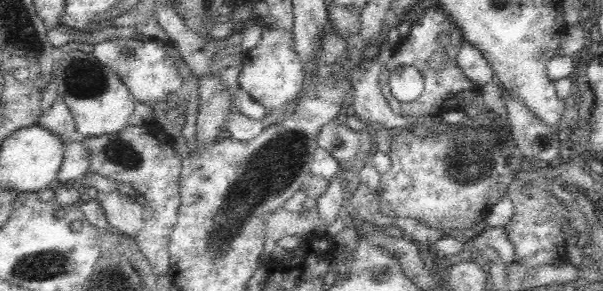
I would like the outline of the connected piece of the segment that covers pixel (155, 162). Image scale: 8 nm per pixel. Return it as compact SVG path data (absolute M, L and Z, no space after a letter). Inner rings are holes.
M126 125L117 133L84 137L82 142L89 150L88 175L102 174L116 182L130 183L138 195L144 197L143 225L135 241L150 263L154 274L166 275L170 266L170 234L176 226L180 208L180 176L182 155L168 144L166 138L154 136L155 125Z

